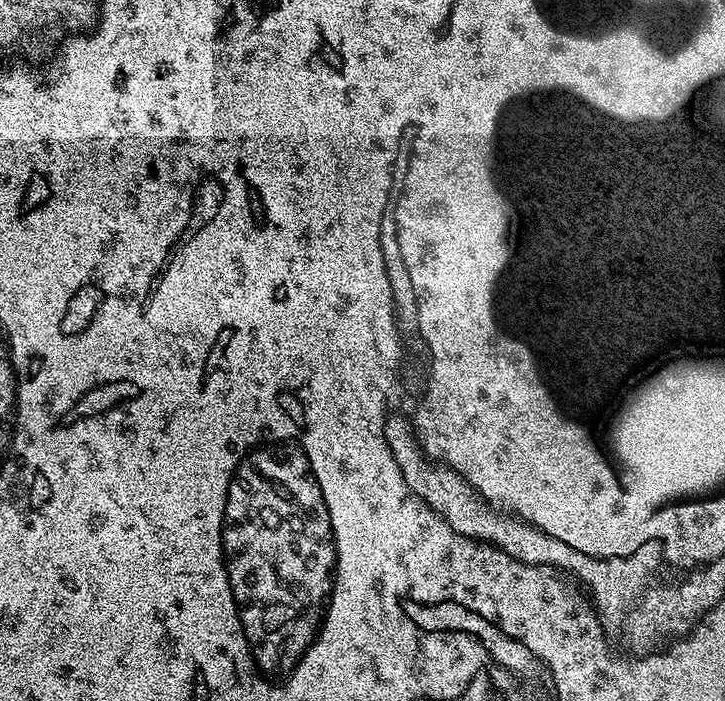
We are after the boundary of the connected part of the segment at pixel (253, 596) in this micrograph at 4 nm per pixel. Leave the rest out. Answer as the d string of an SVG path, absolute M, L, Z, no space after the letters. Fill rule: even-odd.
M260 436L260 440L252 440L240 456L236 456L236 464L232 464L232 472L228 472L228 484L224 484L224 562L228 566L228 581L234 594L236 608L240 612L240 624L243 628L328 628L328 616L332 616L332 600L336 600L336 584L340 584L340 540L338 526L332 520L332 508L328 496L324 496L324 484L320 484L320 476L316 476L316 464L312 464L312 456L308 456L308 444L304 444L304 436Z

